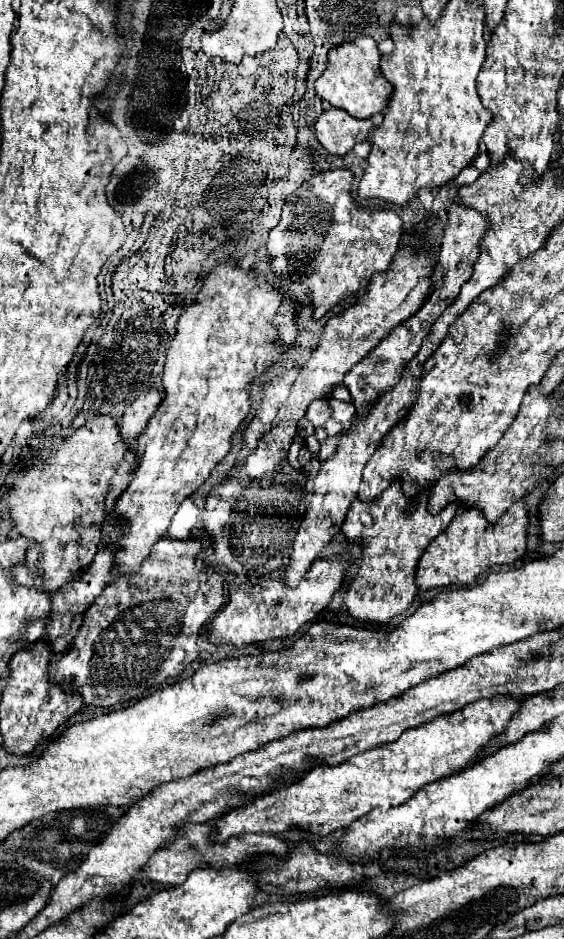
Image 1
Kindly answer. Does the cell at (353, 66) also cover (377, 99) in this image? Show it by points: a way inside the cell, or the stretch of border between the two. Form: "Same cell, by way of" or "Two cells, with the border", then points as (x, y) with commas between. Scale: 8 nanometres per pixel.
Same cell, by way of (364, 94)

